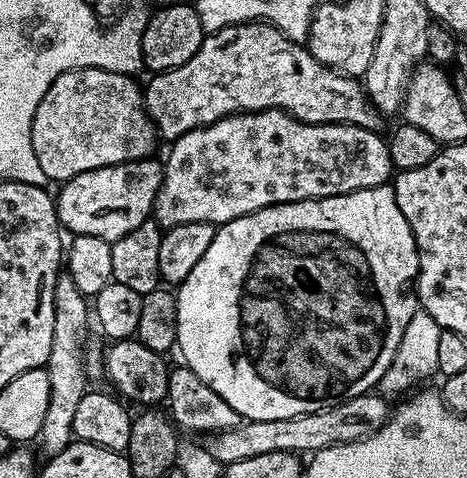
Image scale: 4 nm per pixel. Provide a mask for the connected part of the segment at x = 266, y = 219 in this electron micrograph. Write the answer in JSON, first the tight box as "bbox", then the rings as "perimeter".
{"bbox":[176,184,419,420],"perimeter":[[[389,184],[348,192],[342,196],[323,196],[319,200],[272,204],[269,208],[220,225],[203,258],[199,258],[197,265],[191,269],[191,274],[187,274],[187,278],[176,285],[176,347],[181,348],[181,356],[185,359],[182,360],[184,367],[207,382],[207,386],[211,386],[211,390],[215,390],[215,394],[219,394],[219,398],[223,398],[223,402],[227,402],[227,406],[231,406],[245,420],[295,418],[299,414],[330,408],[339,402],[372,393],[379,378],[383,378],[387,366],[391,366],[391,358],[395,358],[395,350],[399,350],[399,338],[403,338],[407,322],[411,322],[411,318],[419,310],[414,284],[418,271],[413,231],[407,218],[403,218],[403,210],[399,210],[399,202],[395,202],[395,194]]]}

